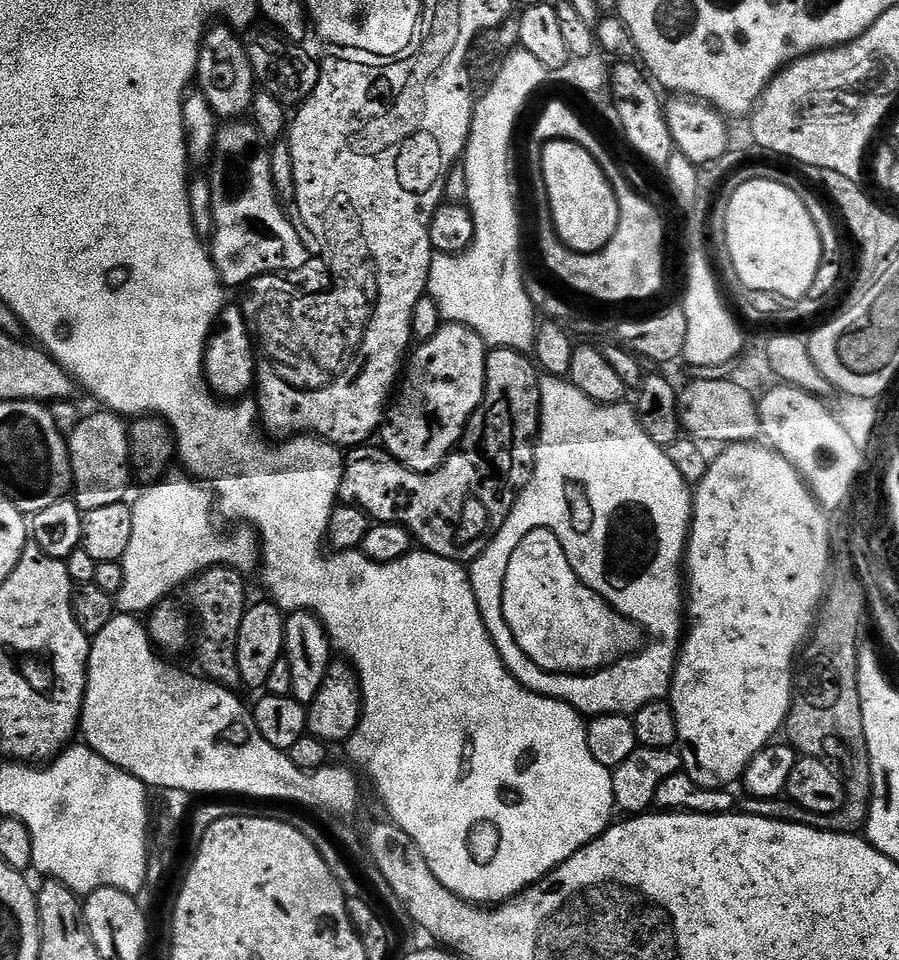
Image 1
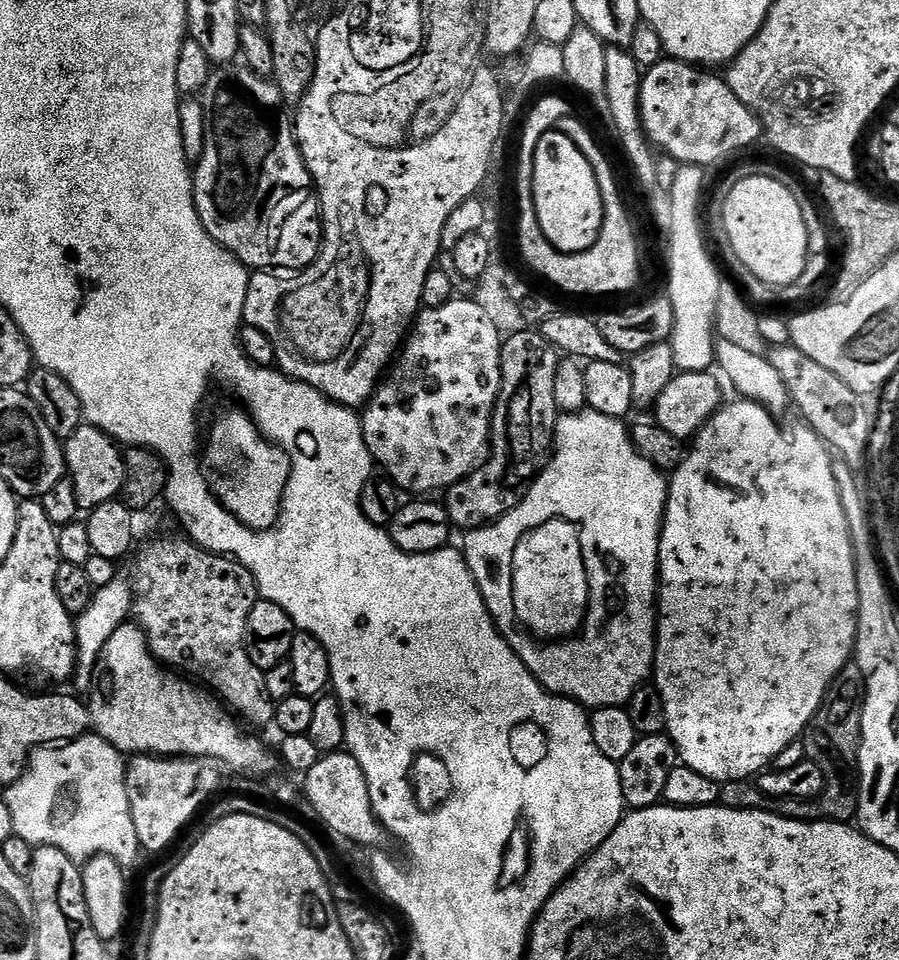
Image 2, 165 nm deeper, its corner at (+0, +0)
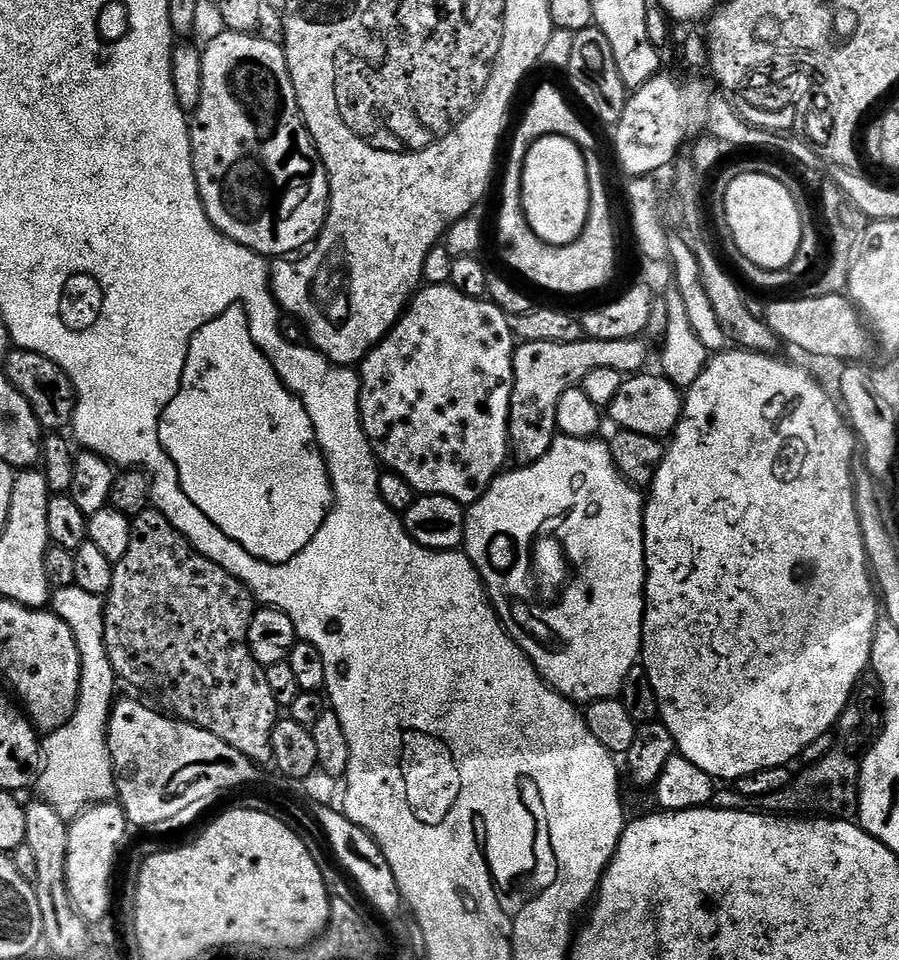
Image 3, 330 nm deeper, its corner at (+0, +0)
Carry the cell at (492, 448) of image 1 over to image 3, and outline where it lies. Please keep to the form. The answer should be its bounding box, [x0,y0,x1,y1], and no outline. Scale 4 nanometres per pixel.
[508,338,649,465]

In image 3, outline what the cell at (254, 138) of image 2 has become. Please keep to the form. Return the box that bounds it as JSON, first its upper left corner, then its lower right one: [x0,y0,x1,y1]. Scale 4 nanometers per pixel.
[190,30,328,258]

